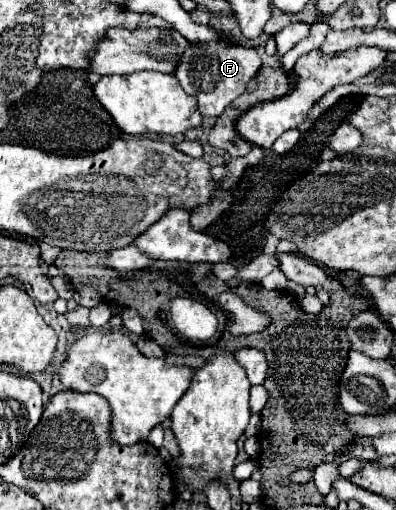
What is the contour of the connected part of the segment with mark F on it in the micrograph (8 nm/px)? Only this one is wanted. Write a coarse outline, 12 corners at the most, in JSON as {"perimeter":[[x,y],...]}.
{"perimeter":[[190,45],[174,77],[218,117],[256,75],[256,49]]}

